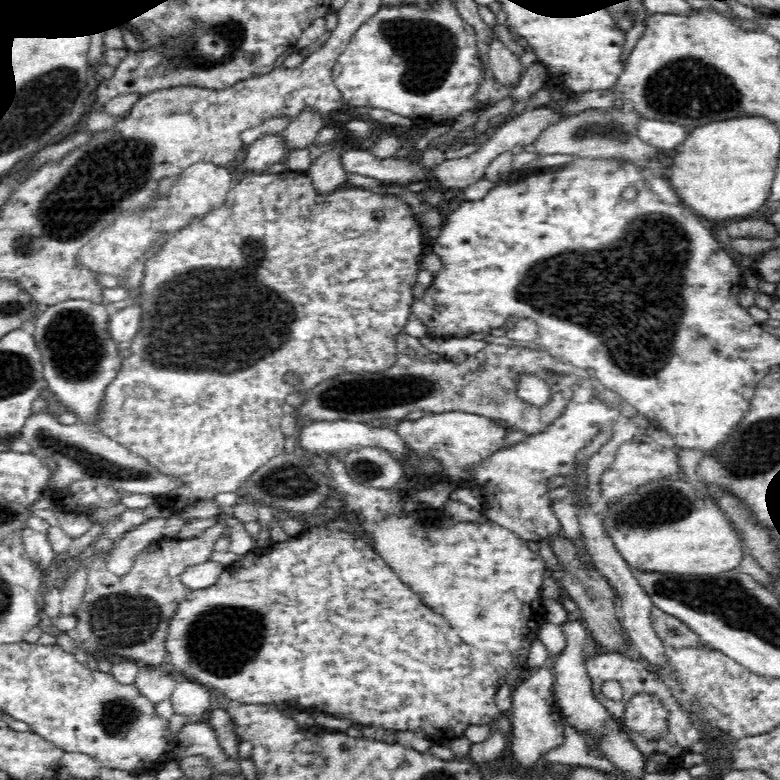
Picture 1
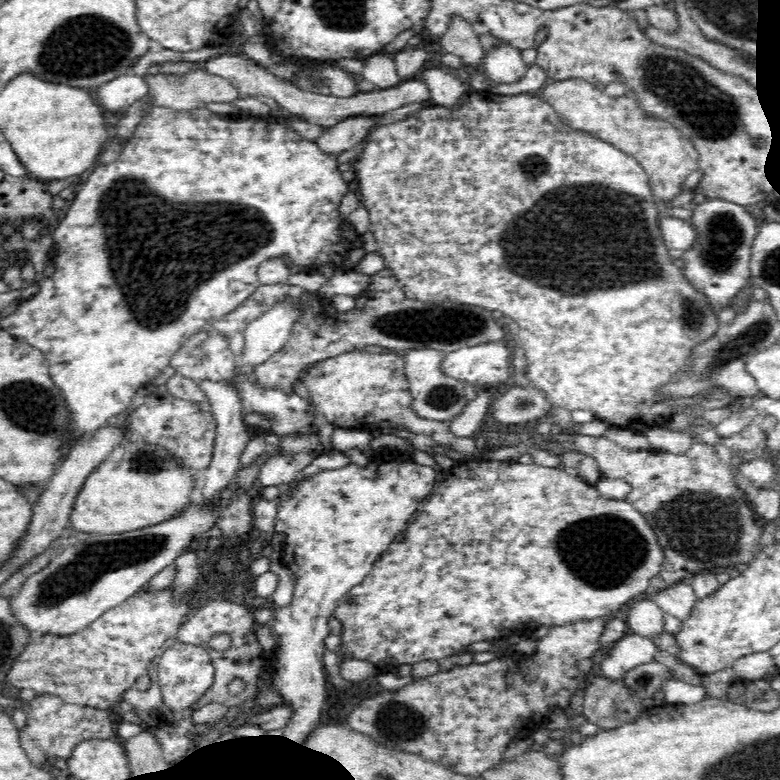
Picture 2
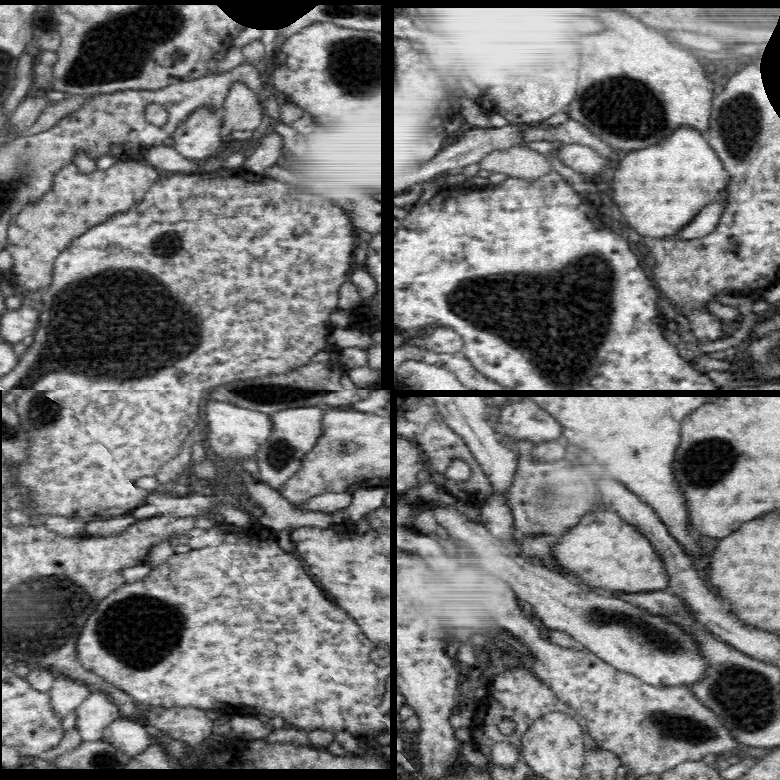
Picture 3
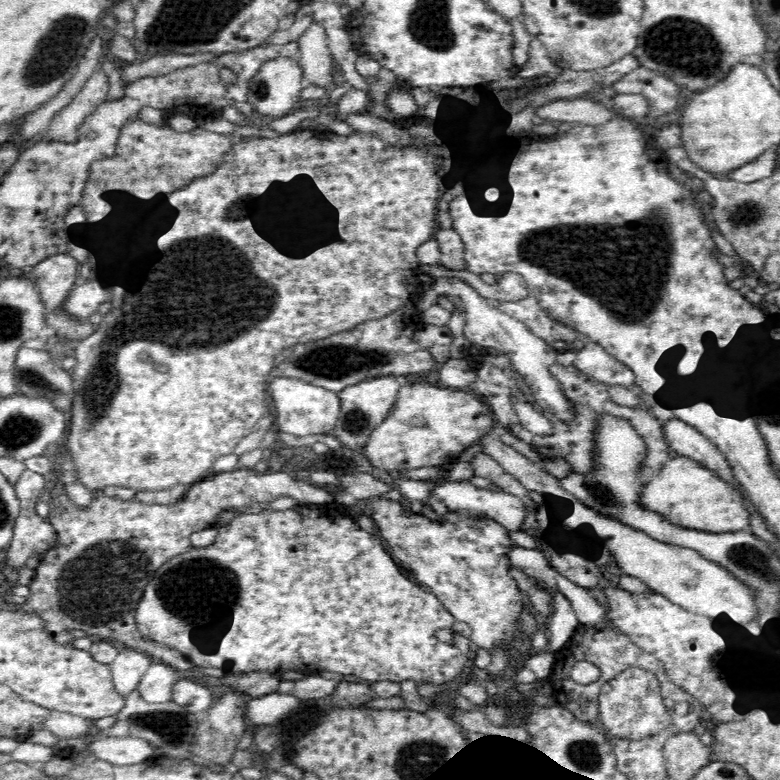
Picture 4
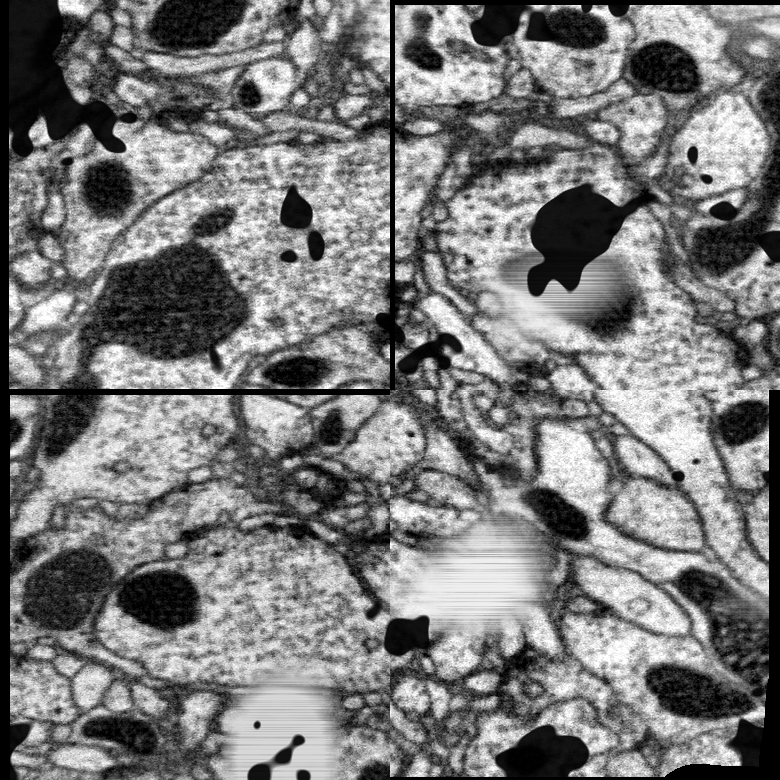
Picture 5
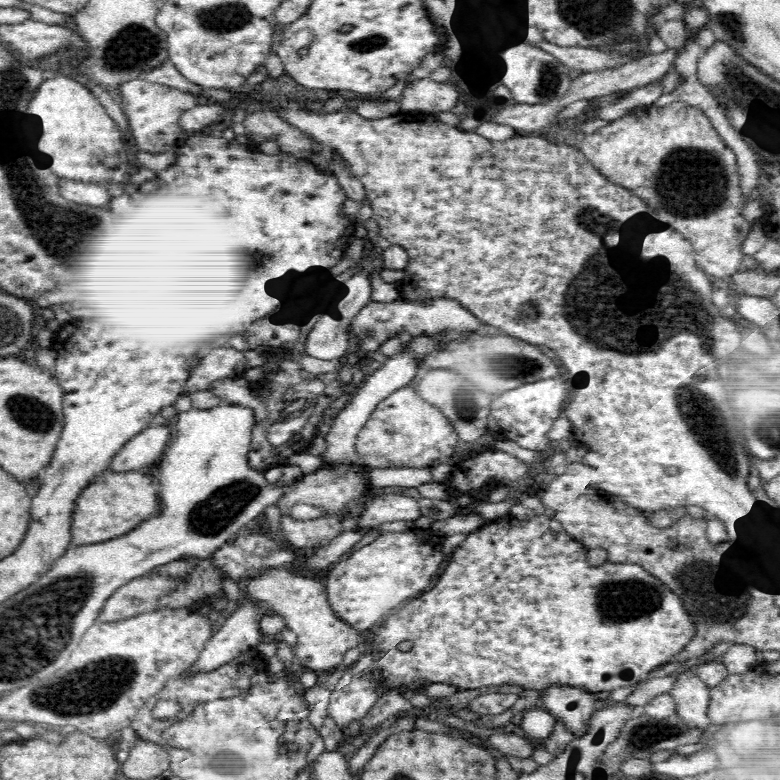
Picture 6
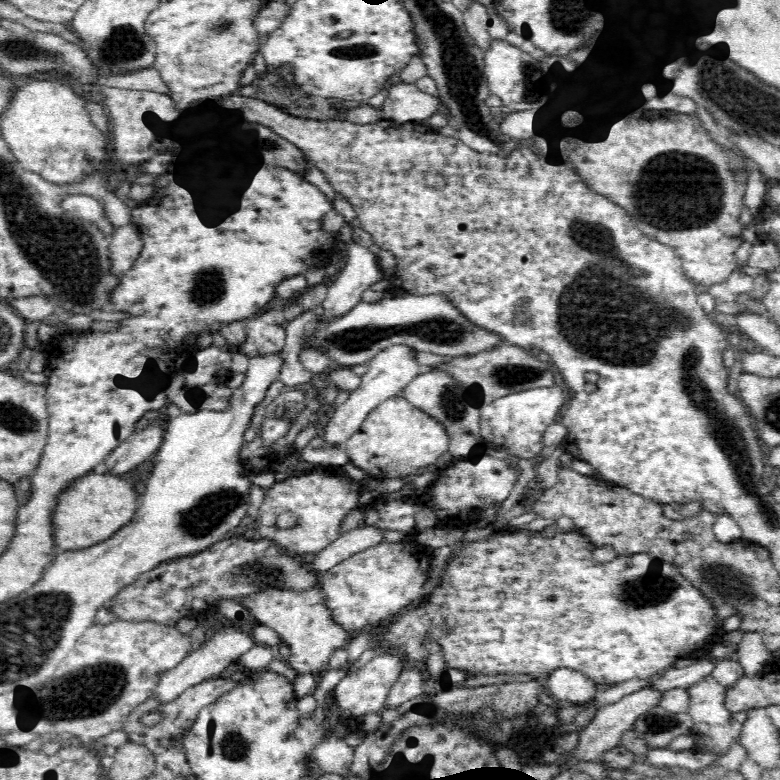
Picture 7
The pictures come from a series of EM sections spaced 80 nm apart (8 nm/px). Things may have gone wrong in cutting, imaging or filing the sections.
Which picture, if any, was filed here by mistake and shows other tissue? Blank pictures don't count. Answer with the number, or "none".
none

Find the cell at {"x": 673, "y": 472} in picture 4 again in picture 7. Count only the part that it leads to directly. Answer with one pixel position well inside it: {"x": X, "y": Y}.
{"x": 94, "y": 506}

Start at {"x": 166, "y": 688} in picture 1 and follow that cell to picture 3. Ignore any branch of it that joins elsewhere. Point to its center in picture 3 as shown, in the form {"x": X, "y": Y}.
{"x": 67, "y": 695}

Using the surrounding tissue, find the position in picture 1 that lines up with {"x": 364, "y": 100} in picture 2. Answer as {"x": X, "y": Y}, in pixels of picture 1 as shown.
{"x": 415, "y": 165}

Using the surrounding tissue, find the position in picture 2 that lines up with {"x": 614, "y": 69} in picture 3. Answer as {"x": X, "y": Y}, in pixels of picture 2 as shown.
{"x": 93, "y": 4}

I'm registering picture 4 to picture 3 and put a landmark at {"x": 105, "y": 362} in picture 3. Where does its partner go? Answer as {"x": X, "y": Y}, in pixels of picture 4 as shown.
{"x": 186, "y": 326}

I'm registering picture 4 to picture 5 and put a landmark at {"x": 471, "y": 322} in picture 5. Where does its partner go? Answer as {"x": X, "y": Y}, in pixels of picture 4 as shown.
{"x": 496, "y": 300}

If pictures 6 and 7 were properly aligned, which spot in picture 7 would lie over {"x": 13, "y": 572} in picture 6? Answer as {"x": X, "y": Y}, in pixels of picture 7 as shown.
{"x": 2, "y": 580}

